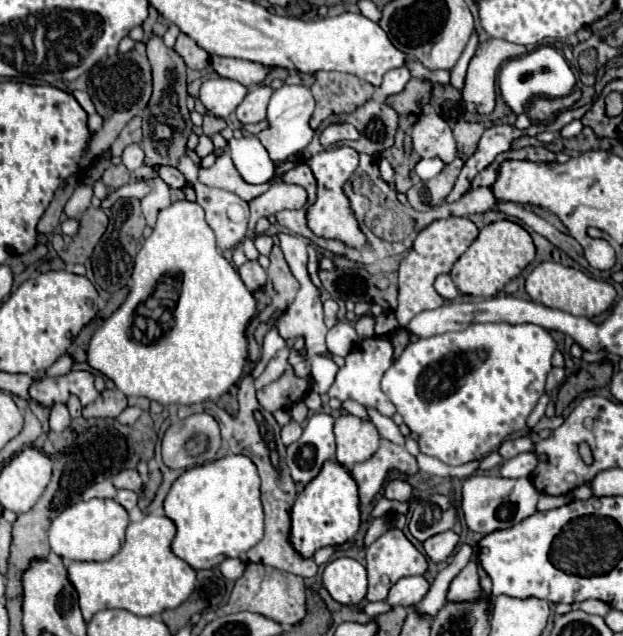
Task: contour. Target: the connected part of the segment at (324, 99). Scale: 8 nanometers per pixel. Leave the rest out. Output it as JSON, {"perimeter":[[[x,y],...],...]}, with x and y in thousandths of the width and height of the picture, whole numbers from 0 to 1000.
{"perimeter":[[[507,113],[507,129],[498,142],[507,157],[507,173],[498,189],[504,204],[533,179],[568,176],[600,148],[597,132],[552,113]]]}

